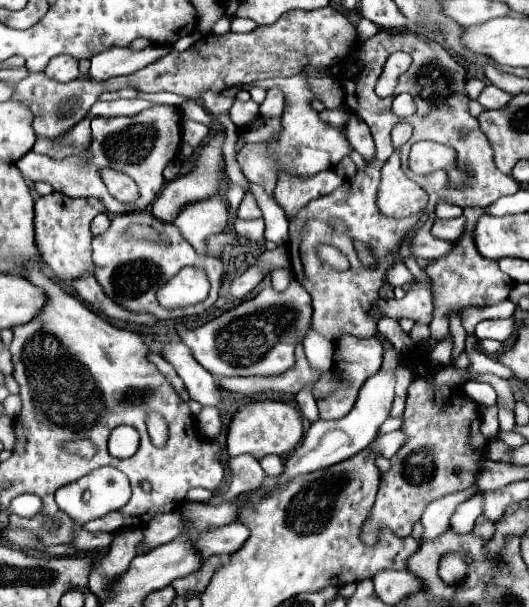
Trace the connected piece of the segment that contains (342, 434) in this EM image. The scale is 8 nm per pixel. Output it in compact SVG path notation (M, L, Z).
M379 369L373 377L369 377L363 387L359 389L359 397L351 413L347 413L343 419L337 421L315 421L309 431L305 433L299 449L295 449L287 459L285 459L285 473L283 477L265 477L263 489L273 489L277 485L283 485L291 481L293 477L301 473L311 473L317 469L331 467L335 463L341 463L359 451L363 451L375 437L381 427L381 423L389 417L391 403L393 403L393 387L395 387L395 373L393 371L383 371Z

